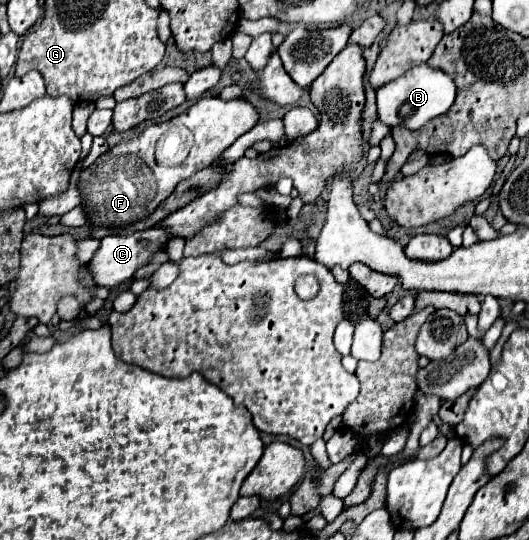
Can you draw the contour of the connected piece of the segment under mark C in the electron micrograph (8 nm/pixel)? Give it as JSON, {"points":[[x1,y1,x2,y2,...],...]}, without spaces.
{"points":[[153,226,153,228,141,230,141,232,131,232,131,234,111,234,111,236,105,236,101,240,101,246,99,246,97,254,89,262,93,278,97,280,99,286,117,288,119,284,131,280,133,274,141,266,145,266,157,250,167,246,169,240,171,240,171,232,169,232,169,228,163,228,163,226]]}

